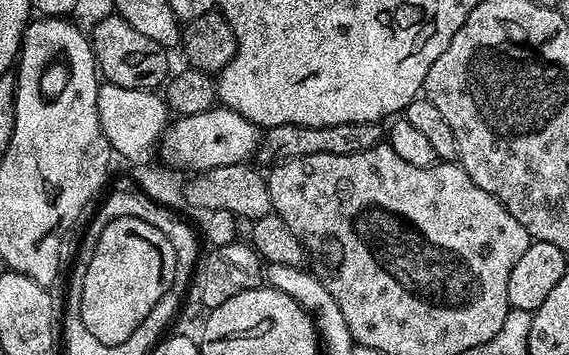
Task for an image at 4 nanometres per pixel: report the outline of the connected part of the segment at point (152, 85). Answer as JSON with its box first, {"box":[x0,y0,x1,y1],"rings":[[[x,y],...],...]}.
{"box":[92,16,171,90],"rings":[[[109,16],[103,21],[96,22],[94,33],[92,32],[92,48],[94,59],[98,62],[99,74],[111,85],[157,90],[171,72],[171,70],[169,71],[170,61],[166,58],[169,57],[167,50],[163,49],[160,43],[152,43],[152,39],[140,35],[140,31],[136,31],[130,24],[124,23],[122,17]]]}

